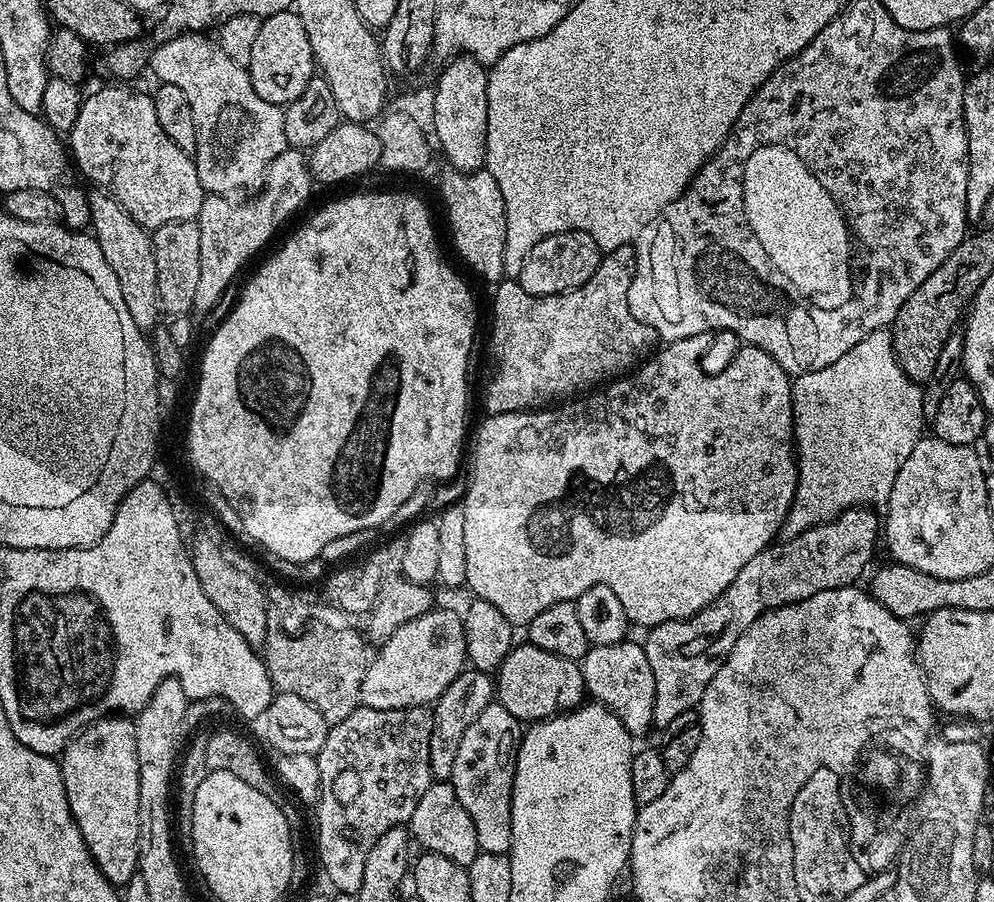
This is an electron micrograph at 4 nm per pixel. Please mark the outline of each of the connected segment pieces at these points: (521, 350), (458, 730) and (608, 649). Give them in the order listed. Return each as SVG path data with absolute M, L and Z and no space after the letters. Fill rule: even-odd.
M635 243L626 246L618 246L618 250L603 253L598 270L582 286L574 290L564 292L560 296L535 296L526 294L522 290L519 282L512 278L505 278L495 285L496 297L492 300L492 356L496 359L496 373L492 376L492 381L488 384L488 389L484 392L484 412L488 414L506 414L507 412L531 412L533 410L543 410L565 398L576 398L589 390L599 389L613 380L619 380L622 376L627 376L633 370L640 367L645 360L649 359L657 351L658 337L656 331L646 322L638 322L634 314L630 314L630 282L634 282L636 273L636 246Z
M468 668L461 672L433 704L434 727L430 734L430 770L437 781L451 781L455 755L458 754L459 743L462 742L466 728L478 718L486 706L493 703L494 697L495 683L491 675Z
M627 640L611 646L593 645L589 647L580 665L585 691L597 703L606 705L634 738L640 738L640 735L651 730L656 689L654 674L651 673L643 645Z

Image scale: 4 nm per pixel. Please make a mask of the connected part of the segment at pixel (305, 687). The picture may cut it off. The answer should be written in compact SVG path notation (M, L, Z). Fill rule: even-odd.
M276 584L268 596L266 606L266 638L262 649L262 659L268 667L268 676L272 679L272 686L276 692L286 694L298 694L298 698L306 698L310 706L319 709L322 718L328 725L334 725L350 718L354 710L361 707L360 687L362 678L368 669L367 663L350 664L353 660L353 652L345 648L342 643L352 640L356 636L356 628L347 612L340 611L332 604L325 604L312 592L299 592L299 587L288 586L283 588Z

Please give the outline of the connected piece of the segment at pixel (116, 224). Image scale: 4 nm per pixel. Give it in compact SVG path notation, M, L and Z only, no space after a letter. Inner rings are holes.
M92 190L88 192L90 204L91 235L96 237L98 246L102 246L102 254L110 270L114 270L114 278L118 278L118 286L122 286L122 298L126 302L126 310L130 310L130 318L134 318L134 326L152 330L162 316L160 299L158 298L158 266L154 262L154 250L149 229L144 228L109 192Z

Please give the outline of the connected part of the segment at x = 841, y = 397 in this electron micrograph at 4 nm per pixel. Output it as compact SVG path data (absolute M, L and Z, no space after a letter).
M888 328L866 334L866 338L862 338L858 346L846 350L838 362L830 362L830 366L822 366L822 370L807 372L792 380L796 493L782 529L783 539L789 540L814 526L827 524L847 508L887 505L902 462L910 458L910 450L914 450L926 432L922 394L923 387L902 370Z

